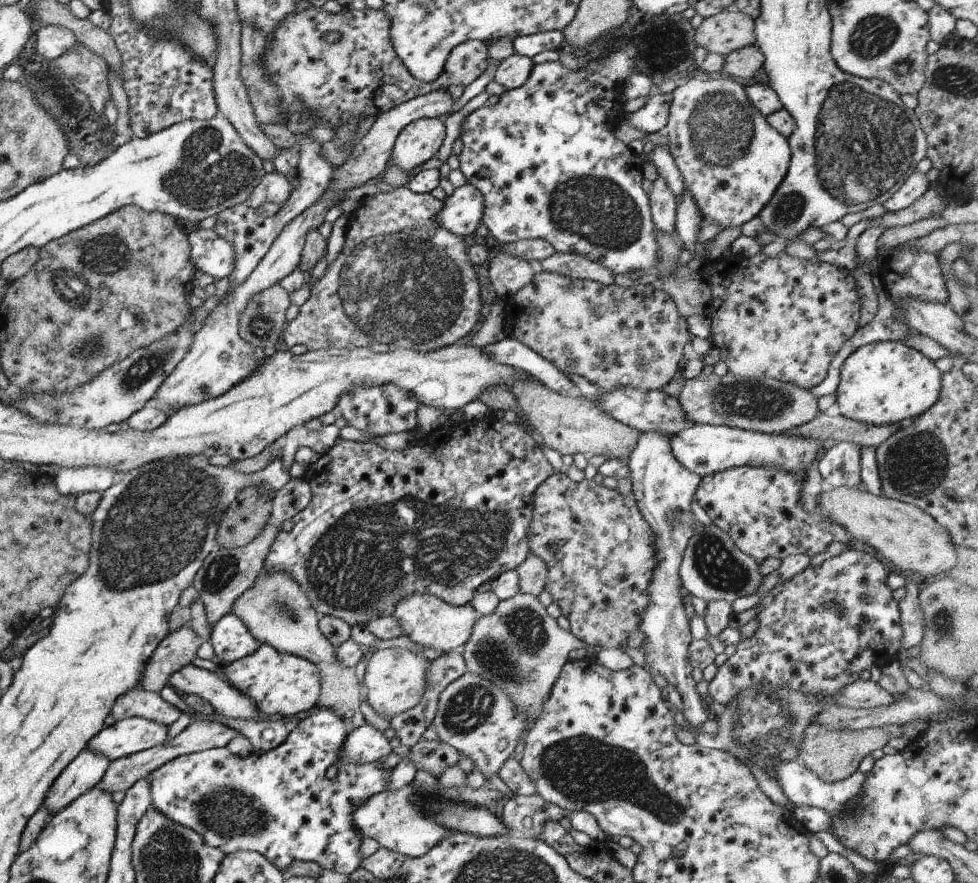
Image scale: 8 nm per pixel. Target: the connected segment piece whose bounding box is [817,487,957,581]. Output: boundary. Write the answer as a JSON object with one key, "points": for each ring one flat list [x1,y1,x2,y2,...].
{"points":[[825,487,817,504,818,512,843,526,850,538,871,545,900,572,914,572,914,577,930,581,930,576,948,572,956,565,957,546,950,535,917,506,853,487]]}

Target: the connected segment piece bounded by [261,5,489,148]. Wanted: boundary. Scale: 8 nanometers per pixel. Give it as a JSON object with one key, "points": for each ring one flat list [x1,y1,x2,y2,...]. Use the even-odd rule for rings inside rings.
{"points":[[312,5,301,12,294,11,284,17,271,32,271,39,265,44,265,51,261,54,261,62,269,81,276,85,279,100,287,111,288,120,284,120,284,124,293,127,305,111,310,111,310,114,317,115,318,125,334,128,334,147,347,148,356,138,356,130,364,117,376,118,380,113,410,99,436,91,446,92,450,86,466,87,483,74,488,66,488,44,474,39,463,42,450,51,444,70,438,78,429,83,418,80,410,74,402,59,396,54,392,46,390,29,391,20,386,11,368,6,359,10,342,6,341,12,336,14],[332,31,340,32,341,37,339,41,328,44,322,36]]}

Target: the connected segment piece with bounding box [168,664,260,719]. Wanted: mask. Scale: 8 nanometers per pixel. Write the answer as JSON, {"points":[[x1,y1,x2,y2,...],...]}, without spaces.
{"points":[[194,664,177,670,169,678,168,686,179,694,199,696,209,702,216,716,228,719,258,719,256,705,245,695,232,688,221,674]]}

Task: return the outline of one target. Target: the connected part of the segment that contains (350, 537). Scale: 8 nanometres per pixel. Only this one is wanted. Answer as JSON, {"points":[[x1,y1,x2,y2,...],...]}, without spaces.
{"points":[[494,413,475,421,468,419,461,421,458,429,447,442,442,440,434,444,426,444,426,442,411,444,408,448,397,451,386,450,376,443,364,444,339,437,335,440,334,446,316,462,309,464,300,477,311,488,310,504,291,518,294,526,290,532,282,531,277,534,264,561,264,570,286,571,298,582,318,615,341,618,351,627,366,626,370,619,392,615,397,602,414,593,428,593,451,605,466,605,472,600,480,584,495,579,507,570,515,569,530,552,528,535,533,519,533,496,538,486,556,472,539,445,537,437,522,423,498,420]]}

